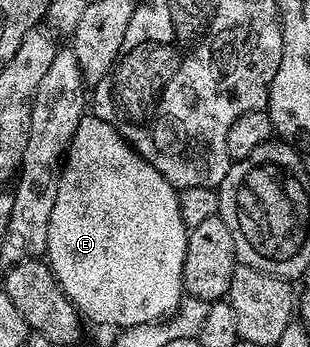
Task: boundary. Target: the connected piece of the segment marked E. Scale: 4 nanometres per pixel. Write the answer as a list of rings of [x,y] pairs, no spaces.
[[[87,114],[79,122],[79,130],[75,130],[75,138],[71,142],[69,152],[65,155],[65,162],[59,178],[59,194],[55,198],[55,210],[51,210],[51,222],[47,226],[47,263],[53,272],[53,277],[65,291],[65,297],[76,306],[86,321],[94,320],[97,324],[114,324],[117,330],[139,326],[143,323],[158,323],[172,317],[181,304],[183,297],[183,262],[187,254],[189,229],[183,222],[183,214],[179,210],[179,192],[145,161],[130,144],[121,137],[119,130],[97,116]]]

